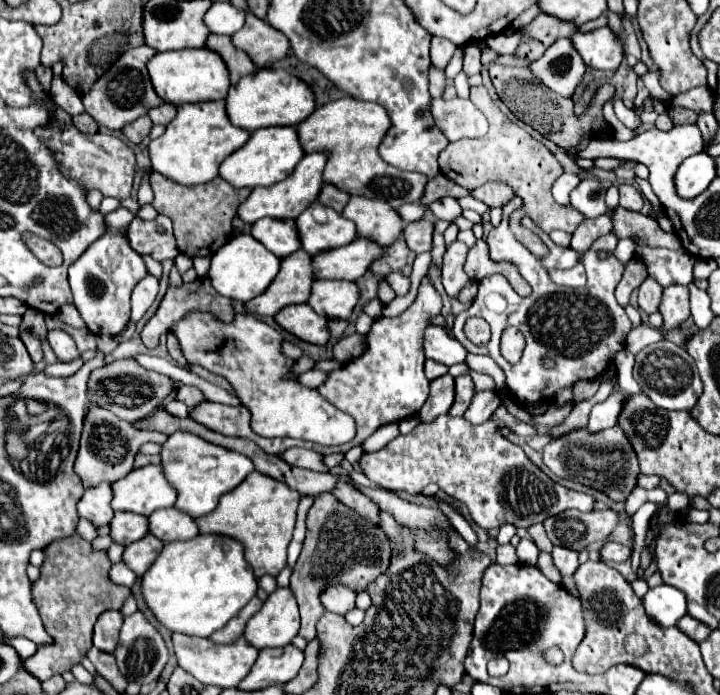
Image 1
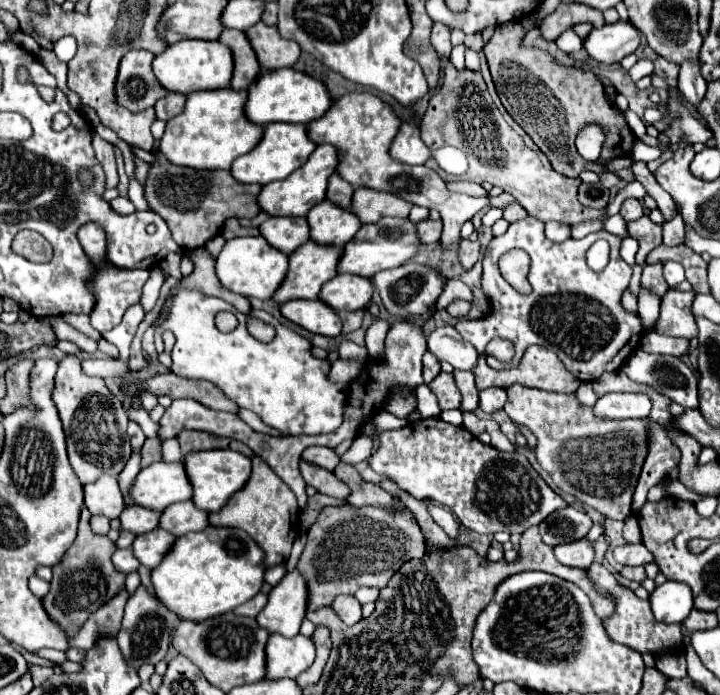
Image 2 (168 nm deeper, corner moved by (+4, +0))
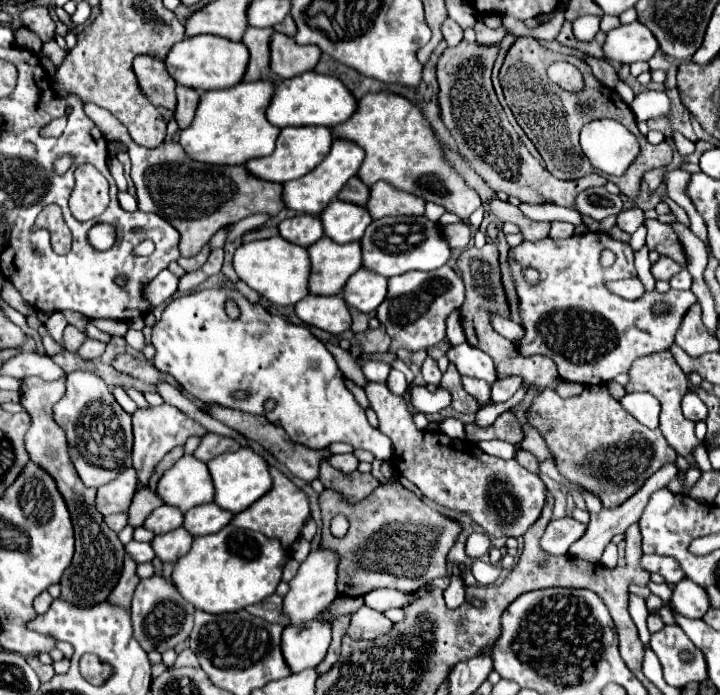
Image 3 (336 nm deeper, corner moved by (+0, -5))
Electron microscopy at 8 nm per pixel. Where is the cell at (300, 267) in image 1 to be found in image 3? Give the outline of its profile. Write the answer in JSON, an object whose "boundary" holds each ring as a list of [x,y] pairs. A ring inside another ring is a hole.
{"boundary":[[[328,236],[308,248],[312,260],[310,294],[338,296],[348,278],[362,268],[362,248],[356,244],[336,244]]]}

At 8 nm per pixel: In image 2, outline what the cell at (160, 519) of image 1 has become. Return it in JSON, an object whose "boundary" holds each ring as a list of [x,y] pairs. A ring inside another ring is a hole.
{"boundary":[[[192,501],[172,503],[162,511],[160,529],[166,529],[174,537],[182,537],[190,531],[202,531],[208,527],[208,513],[194,507]]]}

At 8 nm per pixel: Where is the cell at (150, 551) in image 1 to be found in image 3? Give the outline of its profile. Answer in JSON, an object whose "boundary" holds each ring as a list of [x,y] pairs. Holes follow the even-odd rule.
{"boundary":[[[176,528],[166,534],[158,534],[152,540],[152,548],[162,562],[176,562],[192,548],[192,534],[186,528]]]}

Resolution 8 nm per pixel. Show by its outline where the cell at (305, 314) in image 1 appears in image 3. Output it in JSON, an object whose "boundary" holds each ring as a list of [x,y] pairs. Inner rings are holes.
{"boundary":[[[308,294],[296,304],[296,314],[302,322],[322,328],[330,334],[342,334],[350,330],[352,324],[348,304],[340,296],[324,298],[324,296]]]}

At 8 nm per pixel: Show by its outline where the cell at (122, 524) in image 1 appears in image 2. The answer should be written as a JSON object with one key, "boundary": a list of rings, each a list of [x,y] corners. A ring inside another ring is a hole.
{"boundary":[[[124,507],[120,515],[120,529],[130,531],[134,535],[142,535],[156,529],[158,519],[160,519],[160,511],[152,511],[144,507]]]}

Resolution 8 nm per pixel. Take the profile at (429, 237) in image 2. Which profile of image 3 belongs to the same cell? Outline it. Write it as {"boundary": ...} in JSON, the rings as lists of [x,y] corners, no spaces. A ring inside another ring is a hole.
{"boundary":[[[458,222],[458,224],[448,224],[442,228],[444,232],[444,238],[448,240],[448,244],[452,248],[458,248],[458,250],[464,250],[470,242],[470,226],[466,222]]]}

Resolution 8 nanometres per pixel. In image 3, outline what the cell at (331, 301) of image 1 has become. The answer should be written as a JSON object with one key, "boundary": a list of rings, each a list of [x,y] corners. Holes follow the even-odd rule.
{"boundary":[[[360,268],[344,286],[342,298],[348,306],[358,308],[360,312],[374,312],[378,304],[386,298],[388,292],[388,278],[368,272],[366,268]]]}

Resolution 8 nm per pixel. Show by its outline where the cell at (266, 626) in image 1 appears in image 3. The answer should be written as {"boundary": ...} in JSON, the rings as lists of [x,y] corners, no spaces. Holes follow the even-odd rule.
{"boundary":[[[324,548],[312,550],[308,554],[308,558],[300,564],[296,578],[290,580],[290,592],[284,596],[284,612],[290,616],[292,624],[304,624],[304,622],[312,620],[324,608],[328,608],[328,604],[338,596],[338,590],[336,590],[338,564],[340,564],[340,556],[336,556],[336,552],[324,550]]]}

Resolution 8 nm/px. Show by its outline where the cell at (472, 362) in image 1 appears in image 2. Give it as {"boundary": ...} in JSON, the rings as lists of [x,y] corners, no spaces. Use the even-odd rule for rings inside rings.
{"boundary":[[[506,387],[508,401],[504,405],[506,415],[518,423],[526,425],[538,439],[536,443],[536,459],[552,477],[552,481],[566,493],[572,493],[582,503],[598,509],[608,519],[626,519],[632,515],[632,491],[636,487],[642,461],[646,457],[646,429],[648,419],[596,419],[592,415],[592,407],[580,405],[574,395],[566,393],[550,393],[542,389],[528,387]]]}

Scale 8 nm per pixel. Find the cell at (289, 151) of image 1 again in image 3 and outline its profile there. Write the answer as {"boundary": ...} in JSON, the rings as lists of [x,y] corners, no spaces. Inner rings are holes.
{"boundary":[[[298,126],[298,128],[282,128],[278,142],[276,142],[276,150],[270,156],[264,158],[256,158],[256,160],[248,160],[246,168],[254,174],[260,176],[264,180],[270,182],[288,182],[288,180],[296,180],[304,174],[308,174],[310,170],[314,170],[330,152],[332,146],[332,130],[324,128],[324,126]]]}

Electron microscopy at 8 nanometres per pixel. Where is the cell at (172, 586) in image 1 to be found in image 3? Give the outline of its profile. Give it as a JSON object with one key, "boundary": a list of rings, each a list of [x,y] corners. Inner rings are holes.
{"boundary":[[[228,524],[216,534],[194,538],[192,550],[174,564],[172,582],[184,600],[194,604],[198,610],[212,614],[238,612],[276,592],[288,558],[288,552],[278,540]]]}

